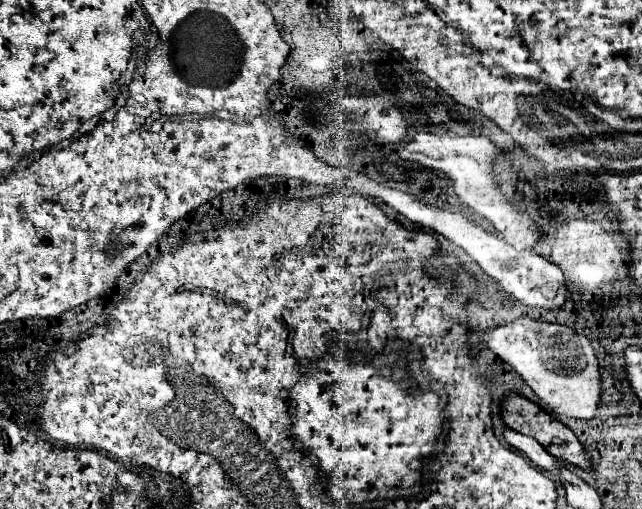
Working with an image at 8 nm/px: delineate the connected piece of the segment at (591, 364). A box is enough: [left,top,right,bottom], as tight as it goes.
[488,317,602,419]

